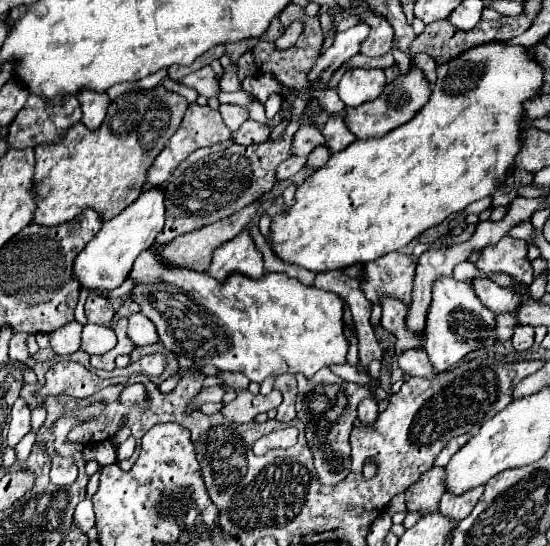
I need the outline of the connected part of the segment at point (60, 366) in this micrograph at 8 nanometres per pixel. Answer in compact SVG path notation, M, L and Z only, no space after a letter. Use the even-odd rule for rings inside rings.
M57 362L45 374L45 384L35 392L37 398L45 400L49 396L75 396L85 398L95 394L97 390L109 384L126 383L126 377L114 377L111 380L101 380L95 374L87 372L87 368L77 366L77 362Z

